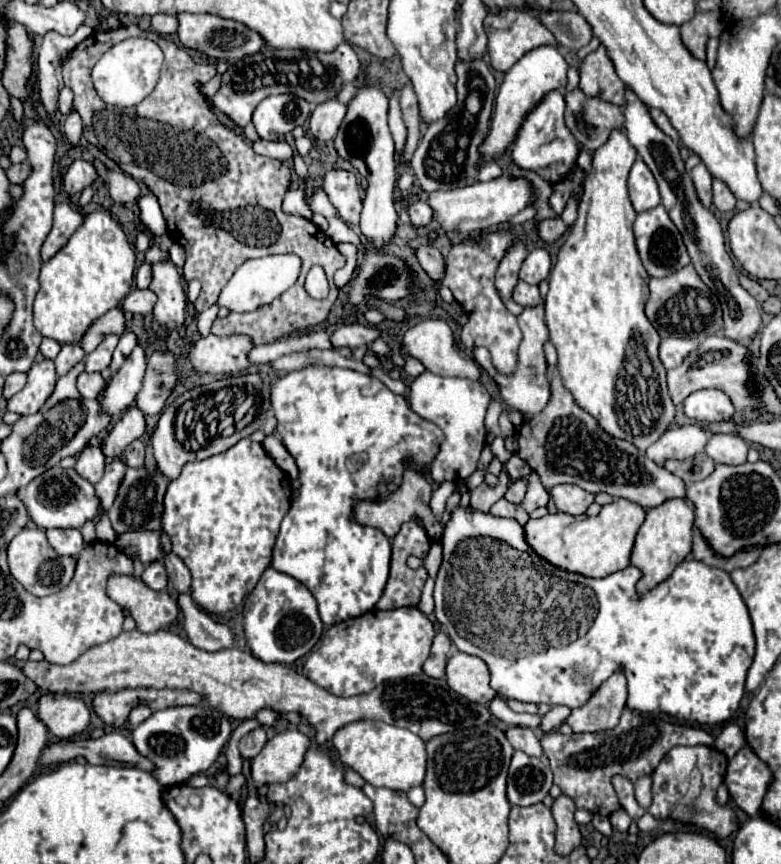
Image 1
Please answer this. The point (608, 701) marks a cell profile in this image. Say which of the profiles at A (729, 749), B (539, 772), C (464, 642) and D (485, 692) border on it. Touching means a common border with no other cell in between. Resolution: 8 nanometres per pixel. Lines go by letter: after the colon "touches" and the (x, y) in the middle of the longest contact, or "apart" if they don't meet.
A: apart
B: apart
C: touches (602, 682)
D: apart

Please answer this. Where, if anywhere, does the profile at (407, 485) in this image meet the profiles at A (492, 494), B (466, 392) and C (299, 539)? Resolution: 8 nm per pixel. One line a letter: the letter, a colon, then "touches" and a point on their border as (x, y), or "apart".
A: apart
B: touches (429, 478)
C: touches (383, 495)

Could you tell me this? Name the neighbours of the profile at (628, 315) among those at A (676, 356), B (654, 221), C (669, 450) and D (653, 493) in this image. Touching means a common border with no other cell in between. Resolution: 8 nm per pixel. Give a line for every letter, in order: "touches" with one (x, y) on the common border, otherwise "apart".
A: touches (658, 356)
B: touches (636, 247)
C: touches (658, 438)
D: touches (593, 415)

